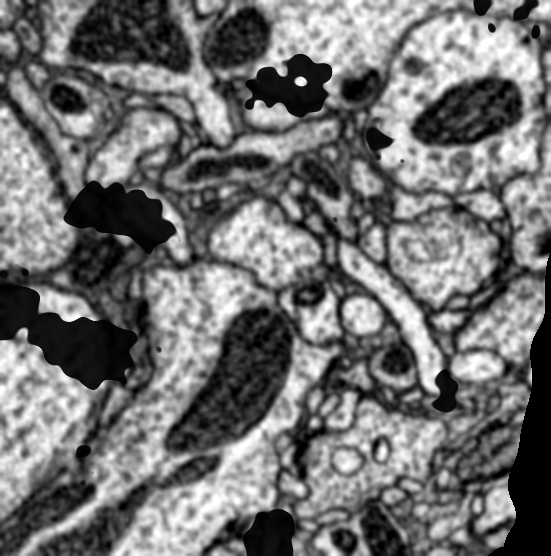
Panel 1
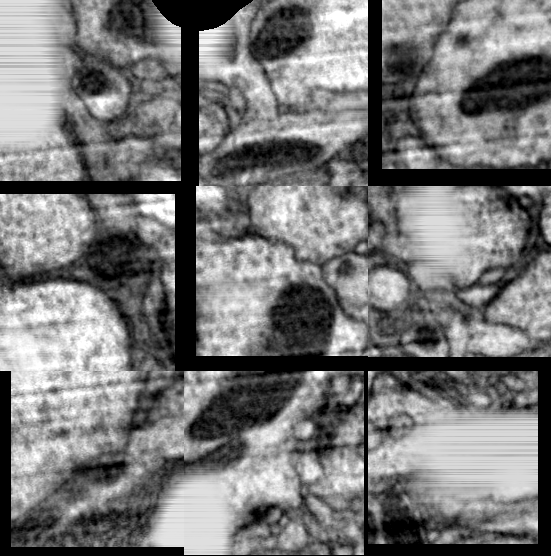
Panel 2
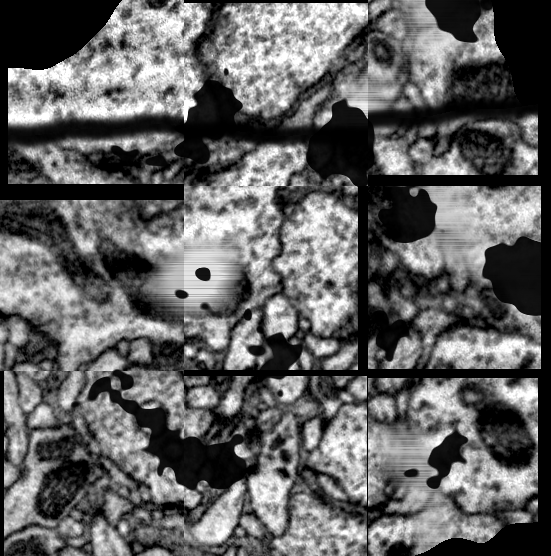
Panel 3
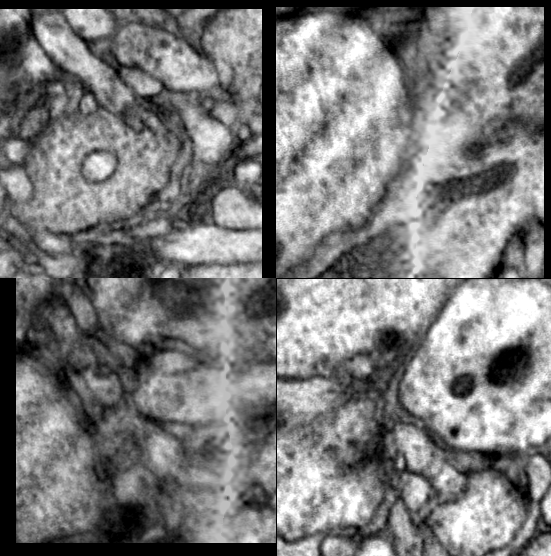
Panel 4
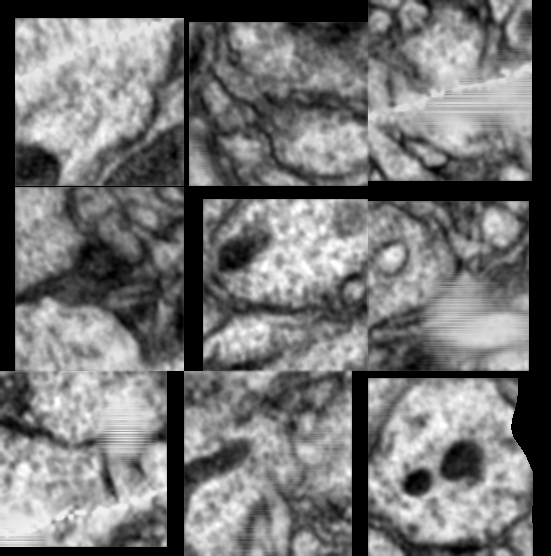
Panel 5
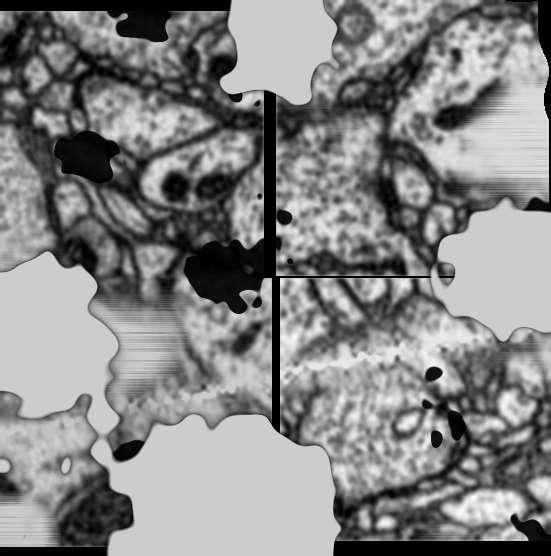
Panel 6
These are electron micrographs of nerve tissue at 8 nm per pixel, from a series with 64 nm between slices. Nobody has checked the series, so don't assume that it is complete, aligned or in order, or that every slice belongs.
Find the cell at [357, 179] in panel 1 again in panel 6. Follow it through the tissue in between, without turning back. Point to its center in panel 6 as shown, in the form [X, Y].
[413, 189]

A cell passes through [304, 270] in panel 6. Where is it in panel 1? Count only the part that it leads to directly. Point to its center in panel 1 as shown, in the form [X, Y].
[318, 322]

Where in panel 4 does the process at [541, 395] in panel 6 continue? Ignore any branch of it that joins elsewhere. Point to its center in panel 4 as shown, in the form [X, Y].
[226, 112]

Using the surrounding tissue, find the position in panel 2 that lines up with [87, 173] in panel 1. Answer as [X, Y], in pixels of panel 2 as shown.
[116, 155]

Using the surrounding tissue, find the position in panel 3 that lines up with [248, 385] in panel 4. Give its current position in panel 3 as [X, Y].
[388, 156]

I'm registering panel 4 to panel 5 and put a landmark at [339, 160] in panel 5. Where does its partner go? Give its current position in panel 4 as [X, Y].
[190, 406]

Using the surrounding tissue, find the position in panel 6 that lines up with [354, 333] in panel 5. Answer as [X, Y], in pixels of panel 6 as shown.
[347, 138]

